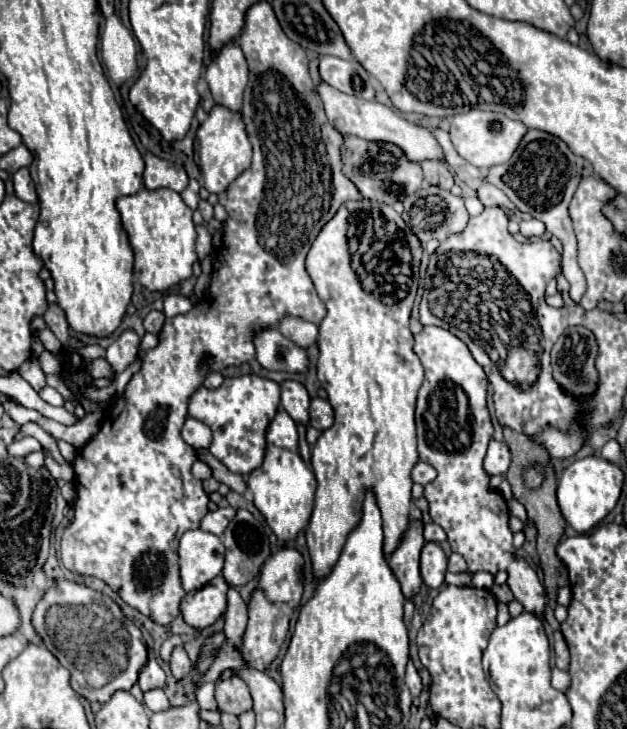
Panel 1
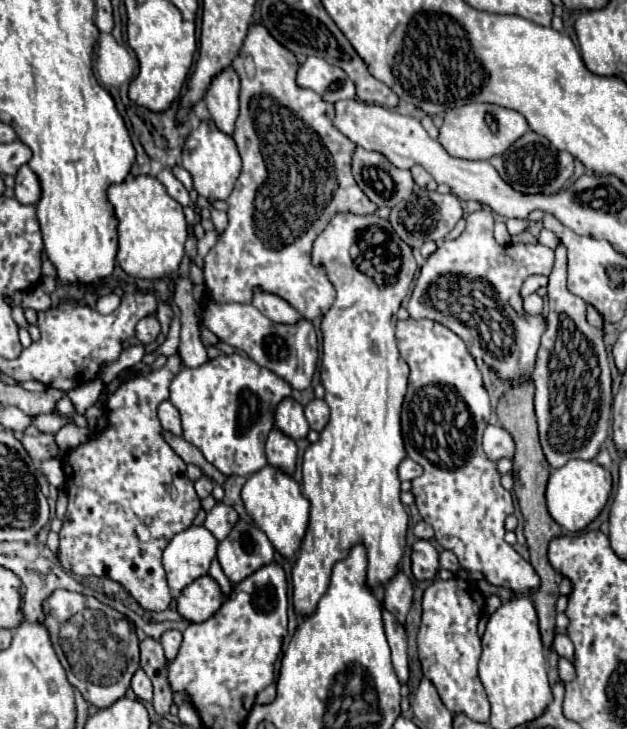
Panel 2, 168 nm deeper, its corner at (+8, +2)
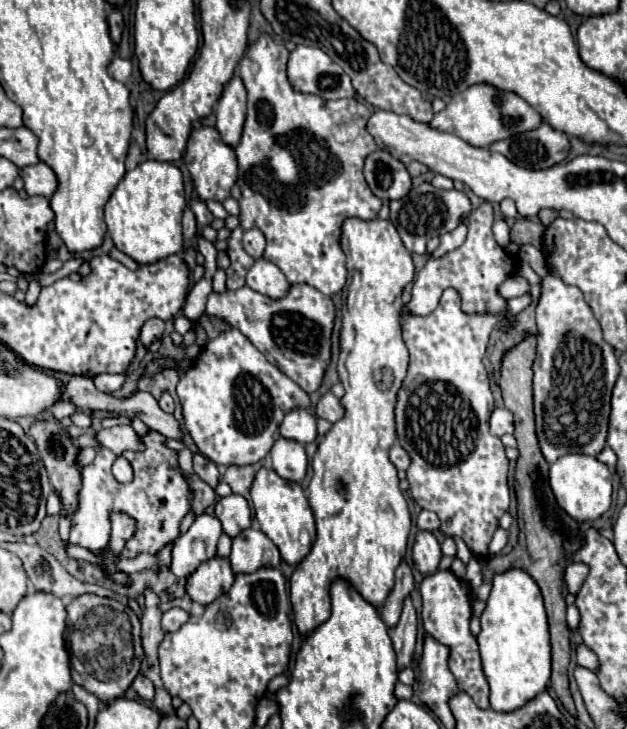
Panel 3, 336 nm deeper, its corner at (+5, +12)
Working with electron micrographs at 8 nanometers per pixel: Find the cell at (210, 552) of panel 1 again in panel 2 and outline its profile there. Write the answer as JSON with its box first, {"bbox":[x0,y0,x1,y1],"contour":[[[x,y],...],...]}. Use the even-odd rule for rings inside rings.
{"bbox":[163,526,219,594],"contour":[[[191,526],[177,534],[163,552],[169,588],[177,594],[209,572],[219,540],[205,526]]]}

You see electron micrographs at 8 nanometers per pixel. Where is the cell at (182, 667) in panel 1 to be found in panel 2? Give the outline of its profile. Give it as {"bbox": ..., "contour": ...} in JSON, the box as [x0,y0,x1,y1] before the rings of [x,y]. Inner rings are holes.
{"bbox":[161,630,181,662],"contour":[[[167,630],[163,636],[161,636],[161,644],[163,644],[163,650],[165,650],[165,658],[167,662],[171,662],[181,646],[181,632],[179,630]]]}

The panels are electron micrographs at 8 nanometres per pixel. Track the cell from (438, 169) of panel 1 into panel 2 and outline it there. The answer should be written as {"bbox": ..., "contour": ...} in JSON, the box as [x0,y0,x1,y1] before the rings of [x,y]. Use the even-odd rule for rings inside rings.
{"bbox":[411,166,437,190],"contour":[[[413,166],[413,168],[411,168],[411,174],[413,174],[413,180],[415,180],[417,186],[427,188],[427,190],[435,190],[435,188],[437,188],[437,182],[433,180],[433,176],[431,176],[425,168]]]}

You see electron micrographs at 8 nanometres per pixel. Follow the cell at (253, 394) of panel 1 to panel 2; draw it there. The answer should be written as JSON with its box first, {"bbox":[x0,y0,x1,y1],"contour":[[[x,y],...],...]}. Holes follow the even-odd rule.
{"bbox":[169,354,291,476],"contour":[[[229,354],[229,356],[217,356],[213,360],[207,360],[203,366],[195,370],[183,368],[171,382],[169,400],[181,414],[183,438],[193,446],[197,446],[203,452],[207,462],[211,462],[225,476],[233,476],[233,474],[251,476],[267,464],[265,438],[273,428],[273,416],[275,416],[273,406],[287,396],[291,396],[291,386],[283,378],[279,378],[271,370],[261,368],[247,356]]]}

